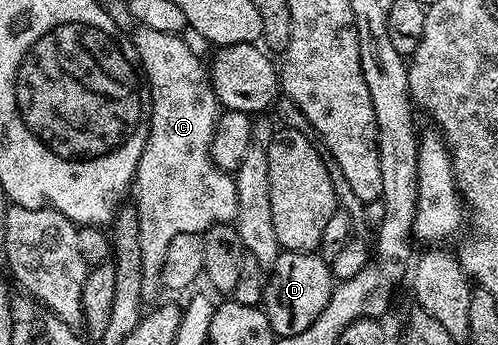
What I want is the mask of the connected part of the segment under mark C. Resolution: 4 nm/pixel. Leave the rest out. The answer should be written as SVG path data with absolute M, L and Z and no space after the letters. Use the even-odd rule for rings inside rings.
M136 27L133 32L135 49L139 55L139 66L142 75L145 77L145 83L151 94L151 125L149 126L149 138L145 150L141 154L141 162L137 162L135 179L133 181L133 193L135 200L133 206L137 210L137 222L139 223L139 233L141 234L141 262L143 263L143 295L151 298L158 292L161 292L161 277L163 274L163 263L165 254L169 250L169 242L177 238L177 234L202 234L215 224L230 224L234 221L237 214L237 190L235 189L235 178L232 173L222 172L214 162L211 161L211 139L215 133L215 123L219 121L221 115L221 105L216 98L215 92L211 89L208 69L199 61L199 56L186 44L182 35L171 33L162 33L161 30L153 30L146 27Z

